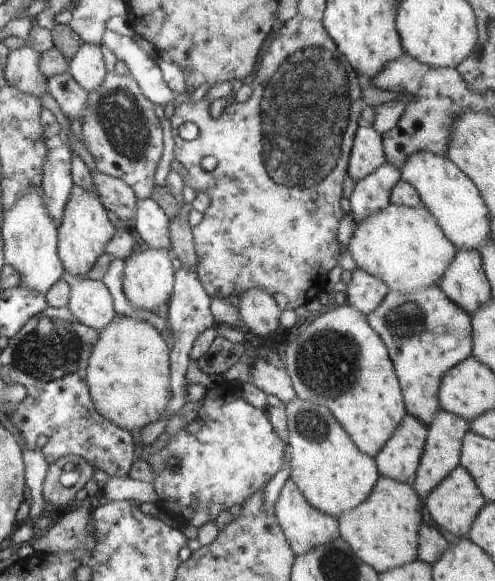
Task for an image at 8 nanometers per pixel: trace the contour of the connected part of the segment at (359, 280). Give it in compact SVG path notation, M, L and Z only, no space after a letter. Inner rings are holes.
M356 268L352 273L347 285L346 303L368 316L388 295L388 285L363 270Z

